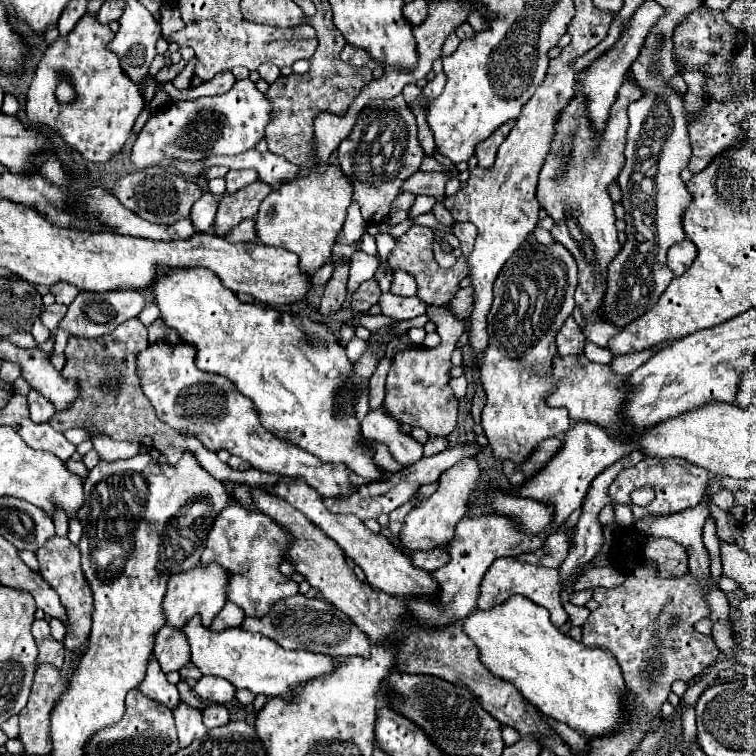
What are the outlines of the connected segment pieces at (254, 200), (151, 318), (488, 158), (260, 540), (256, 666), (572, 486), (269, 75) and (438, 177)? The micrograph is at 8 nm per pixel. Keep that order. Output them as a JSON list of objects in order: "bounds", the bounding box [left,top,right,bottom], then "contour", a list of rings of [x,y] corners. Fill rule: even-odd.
[{"bounds":[215,182,273,236],"contour":[[[253,182],[235,194],[225,194],[219,200],[219,212],[215,218],[215,234],[223,236],[245,218],[253,218],[259,204],[273,188],[265,182]]]},{"bounds":[139,304,159,326],"contour":[[[149,304],[149,306],[145,306],[143,312],[139,314],[139,320],[141,320],[145,326],[153,324],[157,318],[159,318],[159,308],[157,308],[157,304]]]},{"bounds":[475,120,515,168],"contour":[[[513,120],[505,122],[497,132],[493,132],[485,142],[481,142],[481,144],[475,148],[475,158],[479,160],[479,166],[481,166],[481,168],[491,168],[491,166],[493,166],[495,154],[497,154],[501,142],[507,138],[507,134],[509,134],[509,130],[513,128],[513,124],[515,124]]]},{"bounds":[201,504,299,616],"contour":[[[231,504],[213,520],[205,550],[201,554],[201,564],[205,562],[229,568],[227,600],[241,606],[247,616],[261,616],[269,612],[273,602],[299,592],[299,584],[279,572],[279,564],[285,560],[291,540],[293,536],[267,514],[241,510],[241,506]]]},{"bounds":[183,618,339,702],"contour":[[[199,618],[187,622],[183,632],[191,644],[191,662],[207,676],[219,676],[229,680],[235,688],[251,690],[253,694],[265,694],[267,698],[283,698],[293,702],[291,688],[313,680],[317,676],[325,676],[333,672],[339,662],[337,658],[329,658],[325,654],[309,654],[309,652],[289,652],[281,650],[273,640],[245,632],[241,628],[225,630],[221,634],[213,634],[209,628],[201,626]]]},{"bounds":[515,422,637,526],"contour":[[[573,422],[569,428],[569,434],[565,434],[565,444],[559,450],[559,454],[537,476],[533,476],[529,482],[519,486],[515,490],[515,494],[553,504],[555,506],[553,526],[559,526],[569,518],[571,512],[575,512],[581,506],[593,478],[599,472],[603,472],[607,466],[611,466],[613,462],[621,460],[625,454],[633,452],[635,448],[637,448],[635,442],[613,442],[613,440],[609,440],[605,430],[601,430],[599,426]]]},{"bounds":[259,64,279,84],"contour":[[[265,64],[265,66],[259,66],[259,74],[261,78],[267,82],[267,84],[273,84],[277,78],[279,78],[279,68],[273,66],[273,64]]]},{"bounds":[401,172,449,198],"contour":[[[415,172],[411,178],[407,178],[403,182],[401,190],[441,198],[445,194],[447,180],[449,180],[449,176],[445,172]]]}]

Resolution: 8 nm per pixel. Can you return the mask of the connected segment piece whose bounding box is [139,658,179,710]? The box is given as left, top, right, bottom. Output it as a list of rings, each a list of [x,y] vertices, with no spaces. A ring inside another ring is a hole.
[[[151,658],[149,662],[149,668],[147,668],[147,676],[143,680],[143,684],[139,686],[139,690],[149,696],[151,700],[167,706],[167,708],[175,708],[179,704],[179,692],[177,692],[177,686],[167,682],[165,678],[165,672],[161,670],[159,662],[155,658]]]

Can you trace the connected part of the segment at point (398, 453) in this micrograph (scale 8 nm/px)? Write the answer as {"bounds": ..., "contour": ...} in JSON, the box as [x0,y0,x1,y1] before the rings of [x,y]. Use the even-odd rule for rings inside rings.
{"bounds":[361,406,423,466],"contour":[[[385,406],[371,410],[363,418],[361,430],[367,440],[385,444],[389,448],[389,452],[393,454],[393,458],[403,466],[413,464],[423,458],[423,444],[419,444],[409,434],[401,432],[401,424],[393,416],[389,416]]]}

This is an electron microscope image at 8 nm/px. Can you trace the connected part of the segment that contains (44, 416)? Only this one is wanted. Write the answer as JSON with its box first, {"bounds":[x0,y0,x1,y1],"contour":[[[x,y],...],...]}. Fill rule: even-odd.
{"bounds":[27,390,55,424],"contour":[[[31,390],[27,394],[27,402],[29,402],[29,412],[31,412],[31,420],[35,424],[47,424],[51,420],[51,416],[55,414],[53,404],[47,398],[41,398],[35,390]]]}

